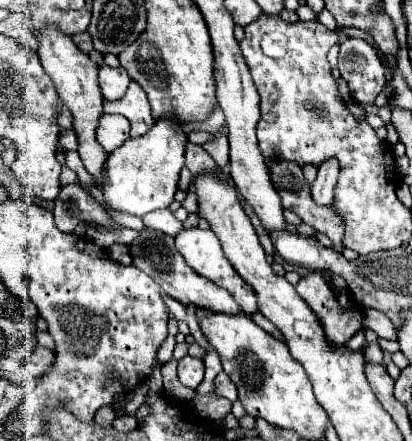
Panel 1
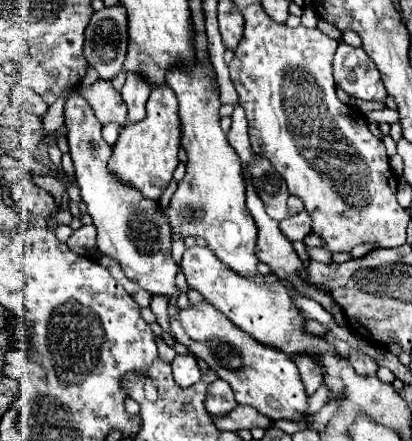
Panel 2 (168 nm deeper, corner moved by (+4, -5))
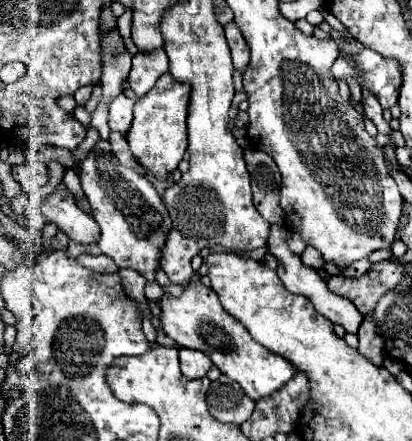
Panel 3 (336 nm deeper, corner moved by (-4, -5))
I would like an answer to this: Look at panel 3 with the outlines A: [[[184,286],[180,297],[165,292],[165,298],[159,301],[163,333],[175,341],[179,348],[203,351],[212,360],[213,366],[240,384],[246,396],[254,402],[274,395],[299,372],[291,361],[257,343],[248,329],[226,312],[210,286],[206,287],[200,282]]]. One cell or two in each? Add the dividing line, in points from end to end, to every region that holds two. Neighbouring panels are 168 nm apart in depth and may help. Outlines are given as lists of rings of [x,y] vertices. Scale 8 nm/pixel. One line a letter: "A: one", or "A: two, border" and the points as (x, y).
A: one

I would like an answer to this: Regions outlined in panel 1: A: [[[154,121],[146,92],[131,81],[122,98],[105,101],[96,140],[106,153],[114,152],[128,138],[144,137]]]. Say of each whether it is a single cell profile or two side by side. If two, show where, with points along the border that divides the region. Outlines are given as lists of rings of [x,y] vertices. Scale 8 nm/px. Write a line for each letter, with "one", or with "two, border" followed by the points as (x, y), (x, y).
A: two, border (103, 113), (121, 113), (130, 124), (129, 135), (131, 137)

